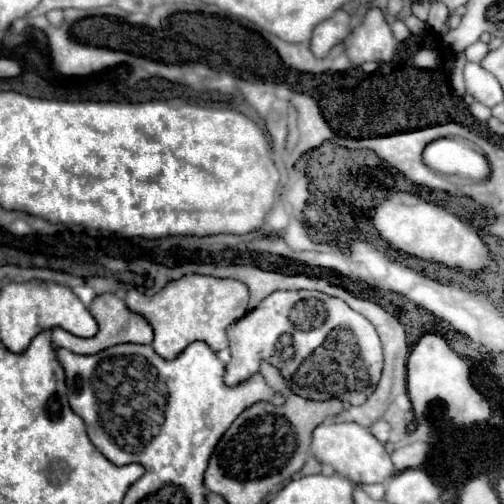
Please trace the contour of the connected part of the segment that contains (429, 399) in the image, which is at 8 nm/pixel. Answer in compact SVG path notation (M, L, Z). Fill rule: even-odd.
M424 334L418 344L414 346L412 354L410 354L410 360L408 360L408 394L410 394L410 400L412 400L412 406L414 411L413 425L417 426L422 421L428 421L428 423L434 428L432 422L427 417L428 406L434 402L434 400L440 400L446 405L445 419L450 422L455 428L461 428L478 424L487 421L492 414L490 410L490 404L484 400L484 396L474 388L474 382L472 382L472 370L470 364L468 364L468 358L464 356L458 356L450 346L448 342L438 336L438 334Z

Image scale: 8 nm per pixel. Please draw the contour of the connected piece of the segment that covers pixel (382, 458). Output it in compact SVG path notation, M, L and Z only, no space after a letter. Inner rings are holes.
M354 422L320 424L314 430L312 454L316 456L316 460L332 466L340 476L352 480L354 484L380 484L394 474L394 464L390 460L390 454L386 452L386 446L378 442L368 428Z

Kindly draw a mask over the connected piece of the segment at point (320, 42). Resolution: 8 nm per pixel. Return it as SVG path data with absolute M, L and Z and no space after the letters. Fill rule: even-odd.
M336 10L332 18L322 20L314 32L312 32L312 40L310 40L310 50L314 52L316 58L324 58L332 46L336 46L338 42L342 42L348 32L350 32L350 14L344 10Z

